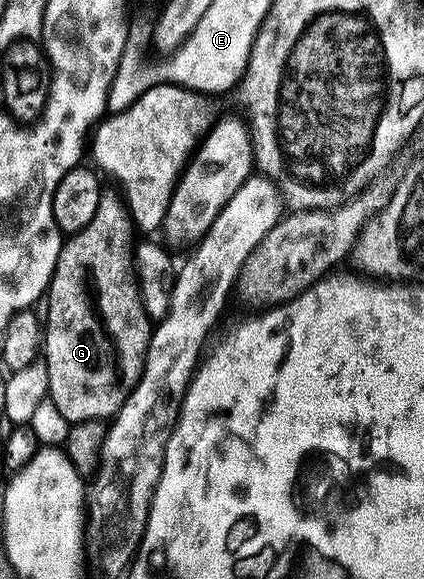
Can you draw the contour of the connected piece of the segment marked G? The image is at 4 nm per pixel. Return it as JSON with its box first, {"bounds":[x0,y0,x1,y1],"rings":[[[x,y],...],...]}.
{"bounds":[42,191,154,423],"rings":[[[110,191],[105,192],[100,201],[100,206],[96,210],[90,223],[87,223],[86,227],[83,227],[83,229],[77,233],[71,234],[71,236],[61,244],[56,270],[52,276],[52,281],[48,284],[48,292],[46,294],[48,317],[46,313],[42,360],[45,365],[47,365],[49,373],[48,397],[56,404],[58,411],[62,411],[62,415],[66,415],[69,423],[75,423],[77,421],[98,421],[115,417],[116,412],[119,411],[122,403],[128,397],[128,392],[136,386],[136,380],[138,380],[140,373],[144,370],[144,356],[148,351],[148,344],[152,338],[154,325],[148,313],[144,310],[144,301],[140,298],[140,287],[134,272],[134,240],[132,241],[134,222],[132,214],[129,213],[127,204],[122,203],[121,198],[117,196],[117,194],[116,197],[110,193]]]}

